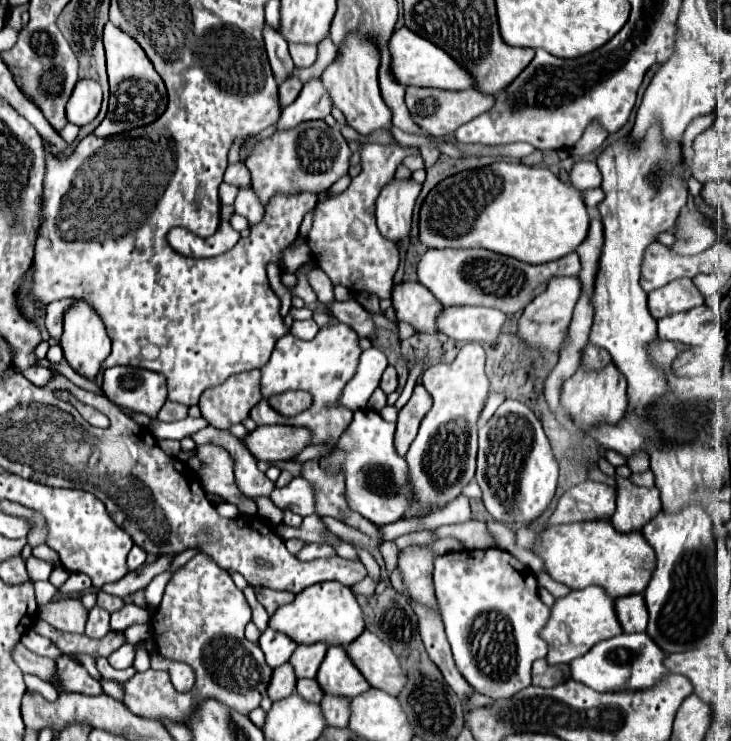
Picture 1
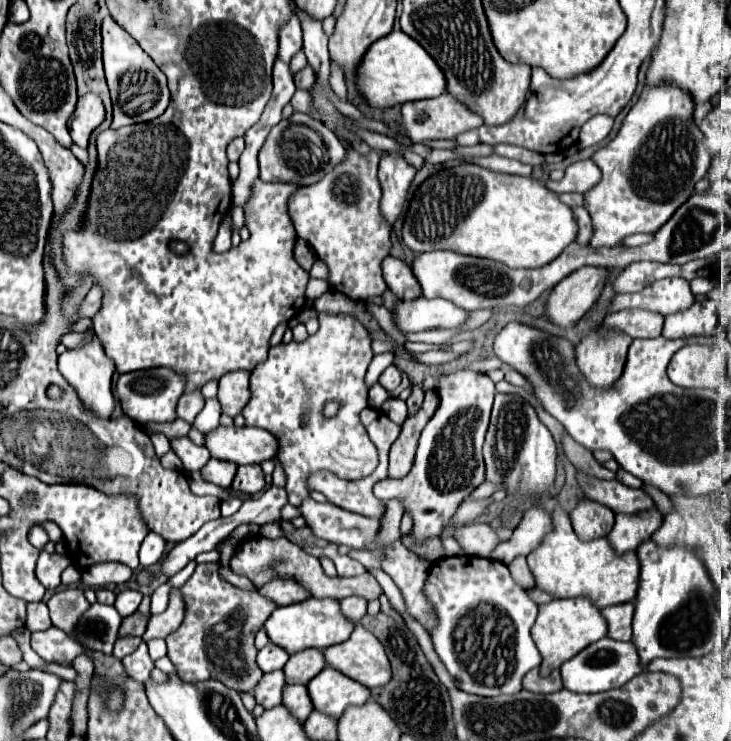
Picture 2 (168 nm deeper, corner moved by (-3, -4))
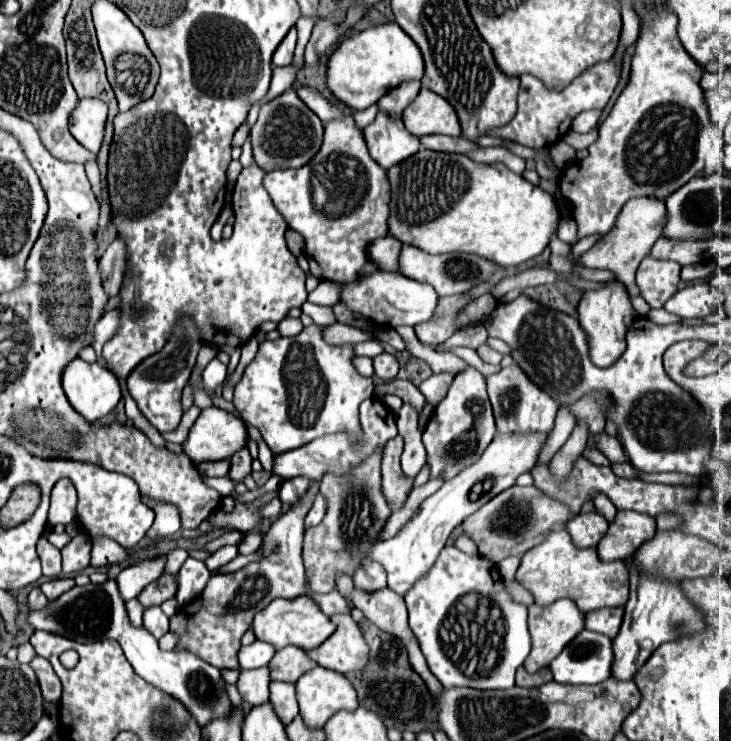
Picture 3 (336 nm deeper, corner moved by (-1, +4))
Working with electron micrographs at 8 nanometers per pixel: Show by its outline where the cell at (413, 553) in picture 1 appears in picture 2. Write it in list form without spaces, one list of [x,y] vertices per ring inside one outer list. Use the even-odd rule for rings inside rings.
[[[464,368],[440,376],[436,394],[440,404],[420,434],[412,470],[404,478],[380,480],[374,488],[374,494],[384,502],[392,498],[402,502],[404,512],[412,516],[410,536],[414,544],[440,538],[462,500],[484,482],[482,444],[494,400],[494,382],[486,374]]]

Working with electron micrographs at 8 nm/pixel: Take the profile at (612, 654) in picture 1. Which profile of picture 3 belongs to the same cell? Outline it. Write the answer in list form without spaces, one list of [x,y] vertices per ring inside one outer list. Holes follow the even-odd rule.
[[[582,630],[552,662],[550,670],[560,684],[600,684],[610,678],[612,640]]]

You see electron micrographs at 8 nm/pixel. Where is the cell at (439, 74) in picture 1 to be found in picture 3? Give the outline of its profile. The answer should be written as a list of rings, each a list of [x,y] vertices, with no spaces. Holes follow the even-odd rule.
[[[396,22],[366,28],[342,40],[326,62],[326,86],[336,100],[352,110],[364,110],[378,102],[394,86],[406,80],[422,80],[424,62],[414,40]]]

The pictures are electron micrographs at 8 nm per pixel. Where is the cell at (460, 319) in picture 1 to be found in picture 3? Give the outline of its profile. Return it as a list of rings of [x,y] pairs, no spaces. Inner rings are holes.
[[[374,270],[370,274],[358,276],[358,280],[352,280],[350,284],[340,284],[340,302],[346,304],[348,310],[368,318],[374,324],[378,322],[380,326],[396,328],[396,326],[416,326],[420,322],[430,320],[438,304],[438,294],[430,284],[410,280],[400,272]]]

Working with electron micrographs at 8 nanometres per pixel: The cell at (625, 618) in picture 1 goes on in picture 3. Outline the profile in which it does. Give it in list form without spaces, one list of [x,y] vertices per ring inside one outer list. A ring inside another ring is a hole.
[[[602,608],[602,610],[594,610],[594,612],[588,612],[586,614],[584,628],[614,638],[618,634],[618,630],[620,630],[622,616],[624,616],[624,610],[622,608]]]

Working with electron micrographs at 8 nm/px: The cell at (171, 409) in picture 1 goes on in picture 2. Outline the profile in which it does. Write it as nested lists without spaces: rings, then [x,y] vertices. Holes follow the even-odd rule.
[[[200,392],[182,394],[180,400],[178,400],[178,406],[176,406],[176,416],[186,420],[188,424],[192,424],[202,408],[204,408],[204,398],[202,398]]]

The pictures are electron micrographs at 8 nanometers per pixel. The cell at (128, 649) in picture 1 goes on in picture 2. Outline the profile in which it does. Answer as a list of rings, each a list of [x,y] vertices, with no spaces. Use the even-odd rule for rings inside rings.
[[[132,636],[116,640],[116,644],[114,644],[114,658],[122,660],[124,656],[132,654],[140,646],[140,642],[142,642],[142,638],[132,638]]]

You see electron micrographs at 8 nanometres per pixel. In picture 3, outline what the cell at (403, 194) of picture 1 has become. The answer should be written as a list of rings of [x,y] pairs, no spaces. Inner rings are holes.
[[[378,112],[376,120],[364,128],[364,138],[370,156],[384,170],[406,160],[420,148],[420,140],[410,132],[406,132],[402,118],[392,118],[384,112]]]

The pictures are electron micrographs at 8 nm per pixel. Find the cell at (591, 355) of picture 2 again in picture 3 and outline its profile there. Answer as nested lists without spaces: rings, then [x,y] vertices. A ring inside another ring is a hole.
[[[618,280],[604,282],[602,288],[588,290],[582,294],[582,300],[578,304],[578,320],[588,334],[590,358],[596,366],[608,368],[622,356],[622,352],[626,350],[626,340],[624,340],[626,328],[632,324],[634,316],[636,316],[636,310],[632,308],[630,296],[628,296],[626,288],[622,286],[622,282],[618,282]]]

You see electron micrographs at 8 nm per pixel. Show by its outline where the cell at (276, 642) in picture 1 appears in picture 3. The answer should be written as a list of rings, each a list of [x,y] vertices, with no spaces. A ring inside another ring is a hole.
[[[252,642],[250,646],[244,646],[238,650],[238,662],[240,662],[240,670],[252,670],[252,668],[262,668],[268,666],[268,662],[274,656],[274,648],[266,642]]]

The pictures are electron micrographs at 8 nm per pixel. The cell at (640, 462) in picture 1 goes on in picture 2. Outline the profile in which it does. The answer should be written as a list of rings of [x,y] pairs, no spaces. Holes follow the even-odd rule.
[[[644,484],[642,488],[644,488],[644,492],[646,492],[648,496],[652,496],[652,500],[656,502],[656,508],[658,508],[662,514],[666,514],[668,510],[672,510],[672,504],[670,504],[668,496],[666,496],[664,492],[660,492],[660,488],[650,486],[650,484]]]

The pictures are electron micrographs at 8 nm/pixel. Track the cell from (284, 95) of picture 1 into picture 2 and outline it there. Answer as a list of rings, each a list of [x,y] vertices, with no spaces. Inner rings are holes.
[[[306,66],[304,70],[296,72],[294,80],[296,80],[296,88],[298,90],[310,90],[312,84],[314,84],[314,70],[310,66]]]

